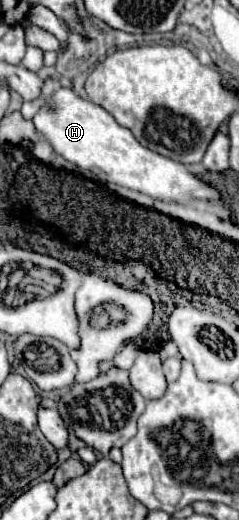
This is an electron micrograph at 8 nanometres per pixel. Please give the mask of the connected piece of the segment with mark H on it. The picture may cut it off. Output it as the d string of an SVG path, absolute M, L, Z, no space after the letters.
M59 87L53 91L47 103L35 113L33 125L41 137L51 143L55 153L75 163L79 169L91 171L101 181L117 183L161 201L203 201L209 205L223 205L219 191L199 181L189 167L143 147L129 129L115 121L111 113L97 103L81 99L71 87Z

